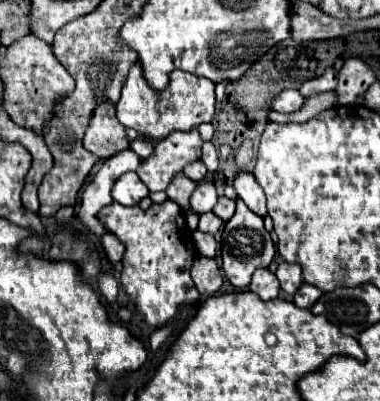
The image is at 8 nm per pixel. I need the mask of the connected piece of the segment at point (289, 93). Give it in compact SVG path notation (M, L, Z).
M284 90L270 102L270 110L276 110L276 112L296 112L296 110L302 108L304 102L306 102L306 98L298 90Z

